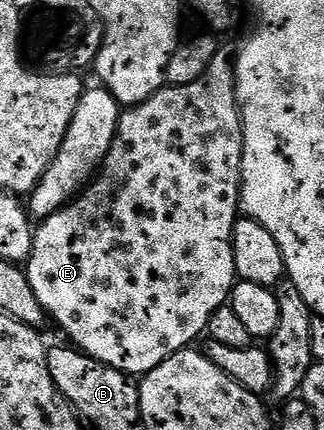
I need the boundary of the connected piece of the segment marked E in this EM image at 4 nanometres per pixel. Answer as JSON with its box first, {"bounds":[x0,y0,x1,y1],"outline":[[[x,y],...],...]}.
{"bounds":[25,49,243,377],"outline":[[[220,49],[217,57],[189,85],[180,87],[164,86],[153,97],[136,107],[126,108],[120,114],[117,133],[109,153],[105,157],[101,170],[93,182],[66,207],[42,220],[35,231],[35,244],[31,258],[25,264],[27,280],[37,293],[37,301],[46,309],[50,322],[56,323],[83,354],[123,372],[128,377],[148,375],[157,365],[161,365],[178,351],[186,351],[200,334],[206,332],[209,321],[217,309],[221,309],[230,300],[231,288],[237,282],[231,234],[235,220],[240,214],[239,185],[243,182],[243,119],[239,116],[239,98],[235,92],[235,59],[227,56],[227,51]]]}

